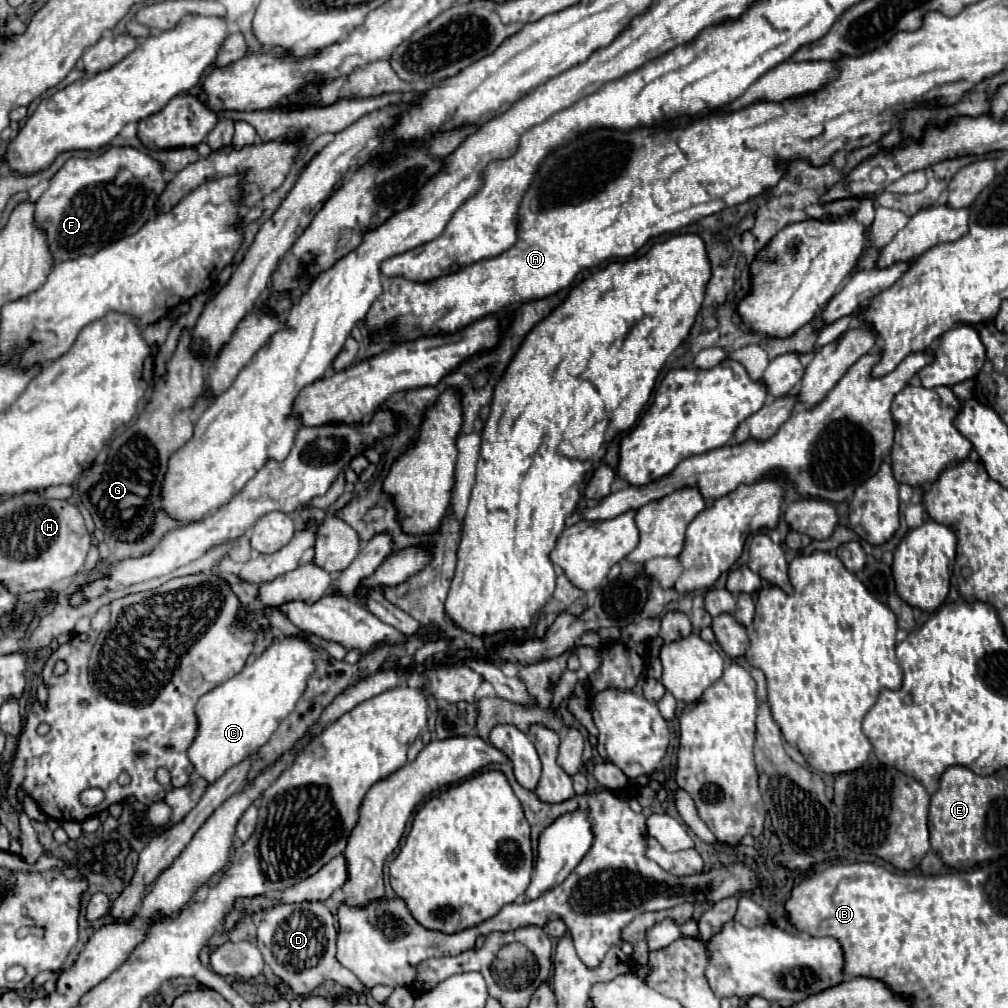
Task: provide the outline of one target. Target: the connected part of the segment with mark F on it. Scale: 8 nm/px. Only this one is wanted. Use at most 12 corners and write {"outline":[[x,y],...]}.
{"outline":[[133,147],[71,157],[35,203],[53,261],[137,233],[165,189]]}

